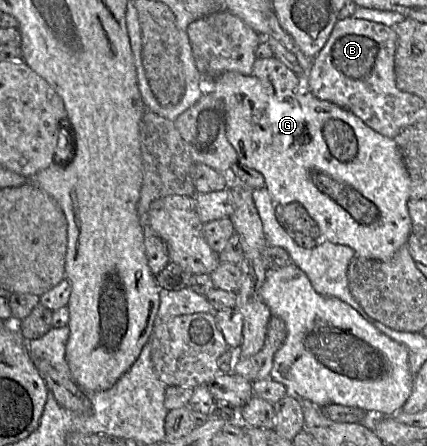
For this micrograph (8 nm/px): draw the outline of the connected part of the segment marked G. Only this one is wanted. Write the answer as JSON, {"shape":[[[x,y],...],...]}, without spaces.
{"shape":[[[290,71],[283,73],[285,77],[279,74],[269,74],[268,86],[264,86],[261,80],[254,75],[243,75],[238,72],[225,72],[215,79],[207,80],[207,90],[212,91],[224,102],[226,110],[226,137],[235,149],[238,161],[263,175],[265,187],[275,205],[288,204],[290,202],[298,202],[303,205],[317,223],[322,240],[349,246],[355,251],[356,256],[389,260],[401,247],[406,246],[411,232],[411,218],[407,206],[410,200],[410,178],[396,142],[394,139],[381,135],[367,126],[352,112],[334,103],[317,98],[307,85],[307,76],[304,76],[303,79],[299,78],[295,73],[292,74]]]}

